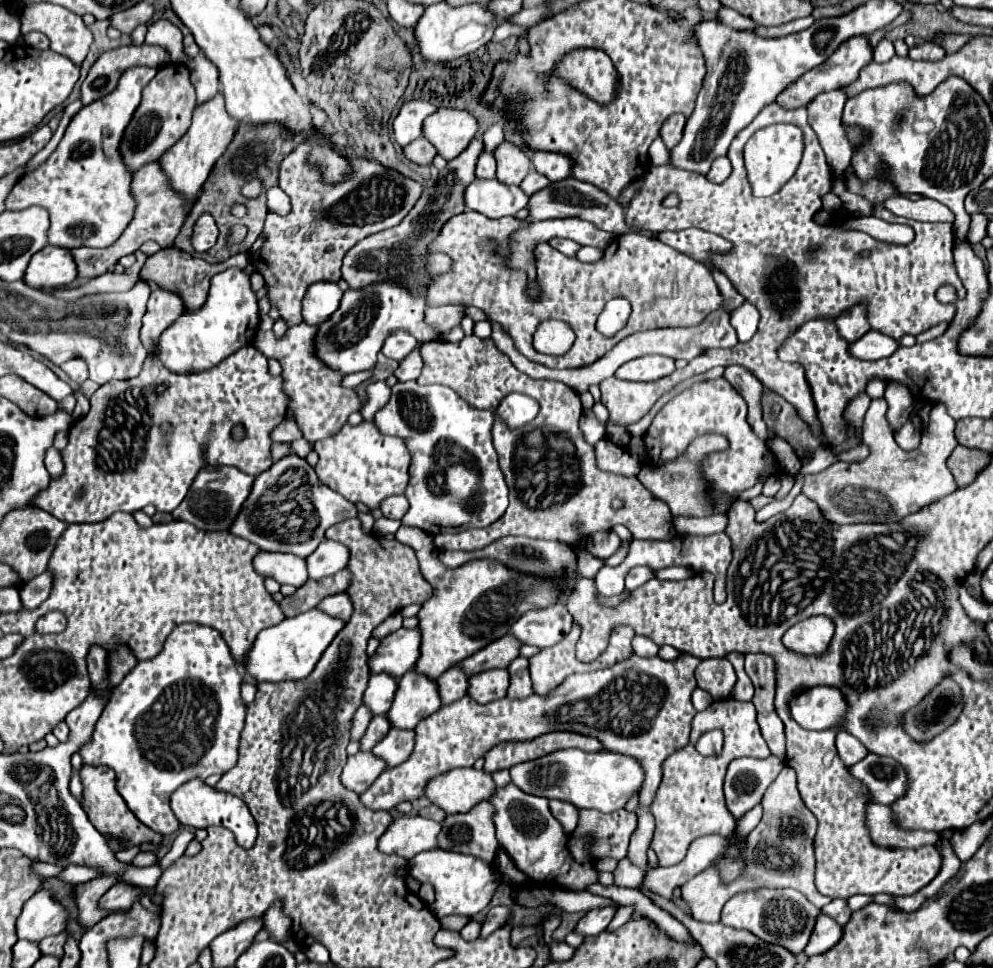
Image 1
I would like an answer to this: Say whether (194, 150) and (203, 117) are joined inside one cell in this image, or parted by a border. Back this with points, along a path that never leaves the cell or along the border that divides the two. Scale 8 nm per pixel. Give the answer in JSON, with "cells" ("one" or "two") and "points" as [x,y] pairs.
{"cells":"one","points":[[195,134]]}

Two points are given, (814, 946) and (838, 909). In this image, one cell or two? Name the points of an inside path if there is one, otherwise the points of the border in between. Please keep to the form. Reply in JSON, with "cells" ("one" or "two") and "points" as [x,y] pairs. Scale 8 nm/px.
{"cells":"two","points":[[821,913],[826,914],[826,916],[830,916],[830,918],[833,918],[836,922],[838,922],[838,924],[843,925]]}

